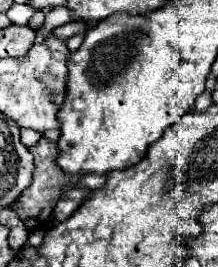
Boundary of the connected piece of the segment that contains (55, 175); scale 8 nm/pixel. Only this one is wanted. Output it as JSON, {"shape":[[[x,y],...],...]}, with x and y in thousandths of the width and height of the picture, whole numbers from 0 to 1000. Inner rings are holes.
{"shape":[[[188,513],[170,539],[147,558],[147,581],[156,581],[156,655],[147,655],[147,693],[101,723],[92,753],[73,760],[73,790],[83,790],[83,813],[119,835],[128,858],[156,858],[156,850],[193,850],[220,835],[220,820],[239,813],[239,790],[257,775],[257,753],[275,745],[275,715],[303,685],[330,685],[330,678],[358,678],[358,663],[330,663],[330,655],[294,655],[252,614],[252,592],[261,581],[257,539],[229,532],[206,513]]]}

